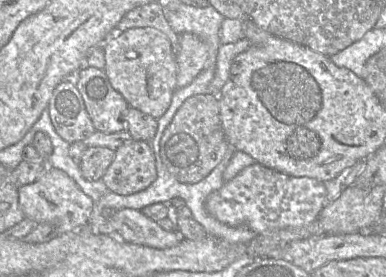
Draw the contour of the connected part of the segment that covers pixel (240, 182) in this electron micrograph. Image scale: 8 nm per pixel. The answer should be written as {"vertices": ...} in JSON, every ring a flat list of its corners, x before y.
{"vertices":[[256,162,209,194,204,207,209,215,221,223,245,226,258,235,275,229,307,225,318,219,326,204,324,182,288,175]]}

